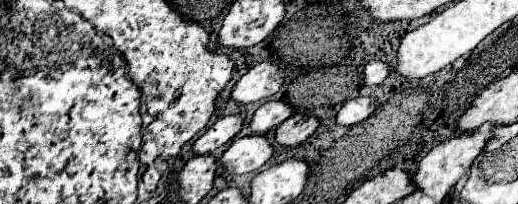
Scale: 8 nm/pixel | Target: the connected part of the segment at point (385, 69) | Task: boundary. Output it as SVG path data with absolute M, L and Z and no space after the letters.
M369 62L363 70L363 86L381 84L389 76L389 66L385 62Z

